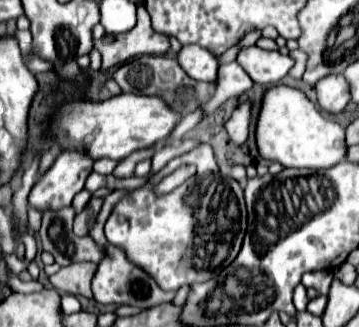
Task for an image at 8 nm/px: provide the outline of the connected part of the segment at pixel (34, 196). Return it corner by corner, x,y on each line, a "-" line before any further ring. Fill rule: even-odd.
65,151
55,159
55,165
45,171
29,193
29,205
45,209
61,209
71,205
73,197
85,187
93,171
93,159
79,151

